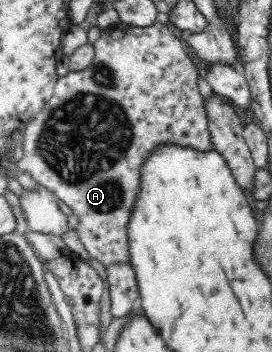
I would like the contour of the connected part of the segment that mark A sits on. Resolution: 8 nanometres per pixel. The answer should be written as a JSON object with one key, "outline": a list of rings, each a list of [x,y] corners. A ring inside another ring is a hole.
{"outline":[[[155,22],[149,27],[134,27],[124,23],[116,24],[114,27],[106,28],[100,37],[93,43],[95,56],[92,63],[82,71],[71,71],[67,75],[60,76],[54,87],[54,93],[46,104],[37,111],[28,123],[24,125],[23,133],[23,155],[17,166],[20,170],[28,171],[39,184],[56,192],[56,195],[72,209],[72,213],[78,217],[76,227],[78,236],[89,255],[98,259],[104,267],[110,265],[131,265],[129,223],[133,217],[134,207],[137,205],[142,189],[142,167],[146,159],[156,151],[160,145],[176,145],[176,147],[190,147],[198,153],[206,153],[213,149],[212,134],[209,130],[209,121],[205,108],[205,101],[198,89],[198,69],[194,66],[182,41],[168,29],[166,24]]]}

